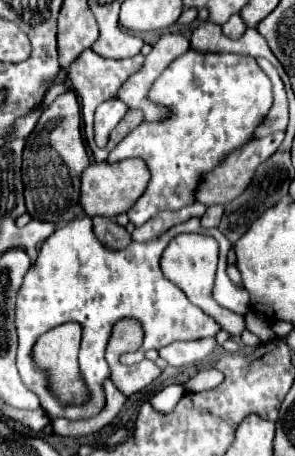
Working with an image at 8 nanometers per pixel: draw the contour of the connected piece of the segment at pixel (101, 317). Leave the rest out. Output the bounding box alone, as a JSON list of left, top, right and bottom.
[16,217,250,419]

